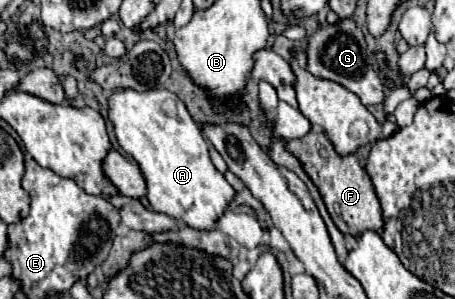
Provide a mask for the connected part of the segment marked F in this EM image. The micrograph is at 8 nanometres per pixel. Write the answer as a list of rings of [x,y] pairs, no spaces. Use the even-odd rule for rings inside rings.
[[[314,128],[308,136],[300,140],[290,140],[286,144],[288,152],[292,152],[298,162],[302,164],[304,172],[310,176],[310,180],[316,184],[334,224],[340,232],[360,236],[364,230],[382,230],[382,212],[376,198],[376,192],[372,188],[372,180],[366,172],[366,168],[360,164],[360,158],[356,154],[340,156],[332,142],[326,138],[324,130]]]

